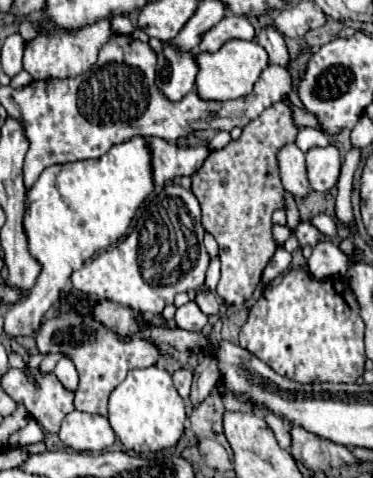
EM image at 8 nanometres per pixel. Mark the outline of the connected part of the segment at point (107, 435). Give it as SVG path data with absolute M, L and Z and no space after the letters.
M70 412L62 420L62 428L58 432L60 440L78 452L92 450L100 452L114 444L114 430L108 422L108 418L98 414L86 414L86 412Z

